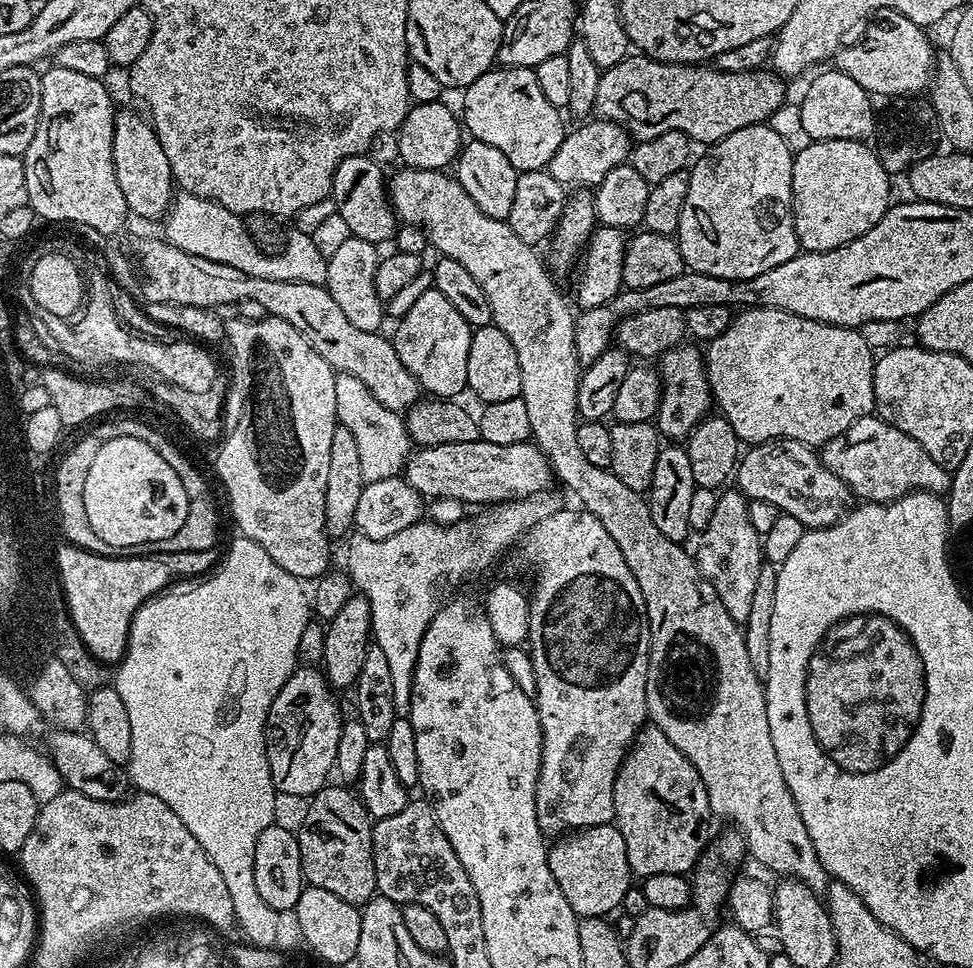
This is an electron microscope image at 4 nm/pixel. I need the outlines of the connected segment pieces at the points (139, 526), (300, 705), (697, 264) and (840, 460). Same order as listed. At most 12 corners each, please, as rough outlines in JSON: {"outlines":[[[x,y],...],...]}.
{"outlines":[[[103,441],[86,518],[121,550],[182,530],[181,479],[154,446]],[[300,666],[264,733],[277,793],[329,783],[344,725],[323,671]],[[767,123],[688,172],[685,269],[745,280],[801,251],[794,153]],[[873,414],[819,449],[857,501],[947,493],[952,472]]]}

